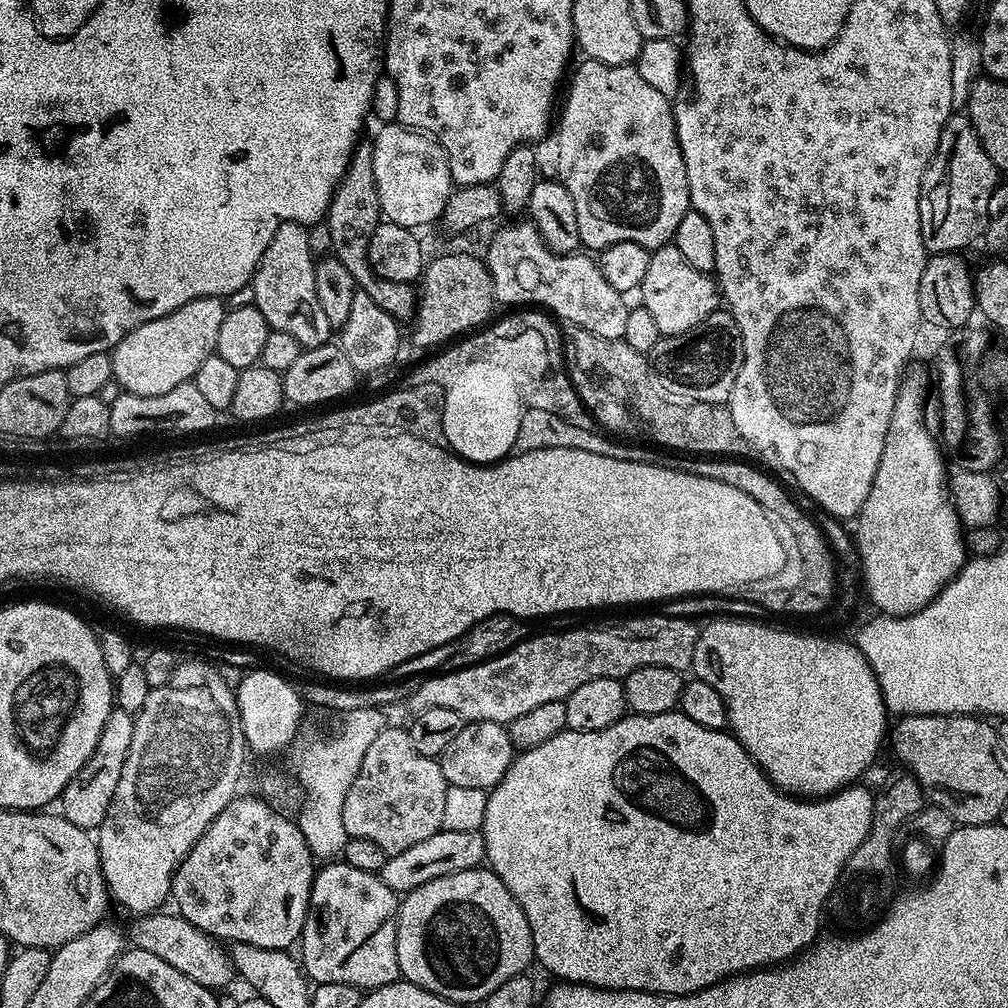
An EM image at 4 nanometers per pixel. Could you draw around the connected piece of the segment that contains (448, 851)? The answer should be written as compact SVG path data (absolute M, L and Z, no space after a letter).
M441 828L440 831L430 834L430 838L417 842L415 846L410 846L410 850L402 850L402 854L389 856L384 864L384 869L378 875L381 880L386 882L386 886L390 886L392 892L407 894L426 882L434 882L434 878L479 868L485 863L485 860L486 842L483 831Z

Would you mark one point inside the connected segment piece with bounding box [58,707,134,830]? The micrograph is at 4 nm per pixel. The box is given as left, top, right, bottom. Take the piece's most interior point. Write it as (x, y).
(87, 797)

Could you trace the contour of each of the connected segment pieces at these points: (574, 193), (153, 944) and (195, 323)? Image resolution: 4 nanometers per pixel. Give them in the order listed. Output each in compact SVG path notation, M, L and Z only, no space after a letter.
M587 58L581 59L581 64L571 73L570 79L566 84L568 97L564 100L564 113L559 113L560 129L556 132L556 172L561 184L566 186L570 192L570 198L574 200L574 214L578 214L578 234L580 243L585 249L596 248L603 250L609 248L611 244L618 242L638 242L643 248L655 250L661 248L663 244L671 241L672 235L678 230L678 222L690 210L688 198L688 179L686 178L686 162L682 158L680 143L676 137L676 118L674 115L674 104L669 97L663 96L658 90L648 86L636 67L632 64L619 64L610 66L597 60Z
M161 910L147 916L137 916L131 922L131 947L150 950L150 954L162 958L162 962L170 962L174 970L182 970L186 978L194 978L194 982L213 990L227 989L224 987L232 978L234 980L234 965L229 949L215 936L198 930L198 926L191 924L186 917L179 914L171 916L168 910Z
M203 296L186 302L178 310L162 318L154 318L126 334L116 343L110 355L112 358L113 381L123 391L139 396L166 394L174 386L189 383L195 377L198 366L216 351L218 329L226 311L223 299Z

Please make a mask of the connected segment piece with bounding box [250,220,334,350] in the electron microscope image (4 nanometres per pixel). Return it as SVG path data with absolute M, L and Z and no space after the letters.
M289 220L280 223L278 230L274 230L274 238L262 254L250 285L254 290L252 303L262 310L262 318L266 318L269 329L291 334L304 350L329 343L334 336L334 329L326 320L318 303L317 291L314 290L317 261L308 249L308 232L309 229L302 224Z

